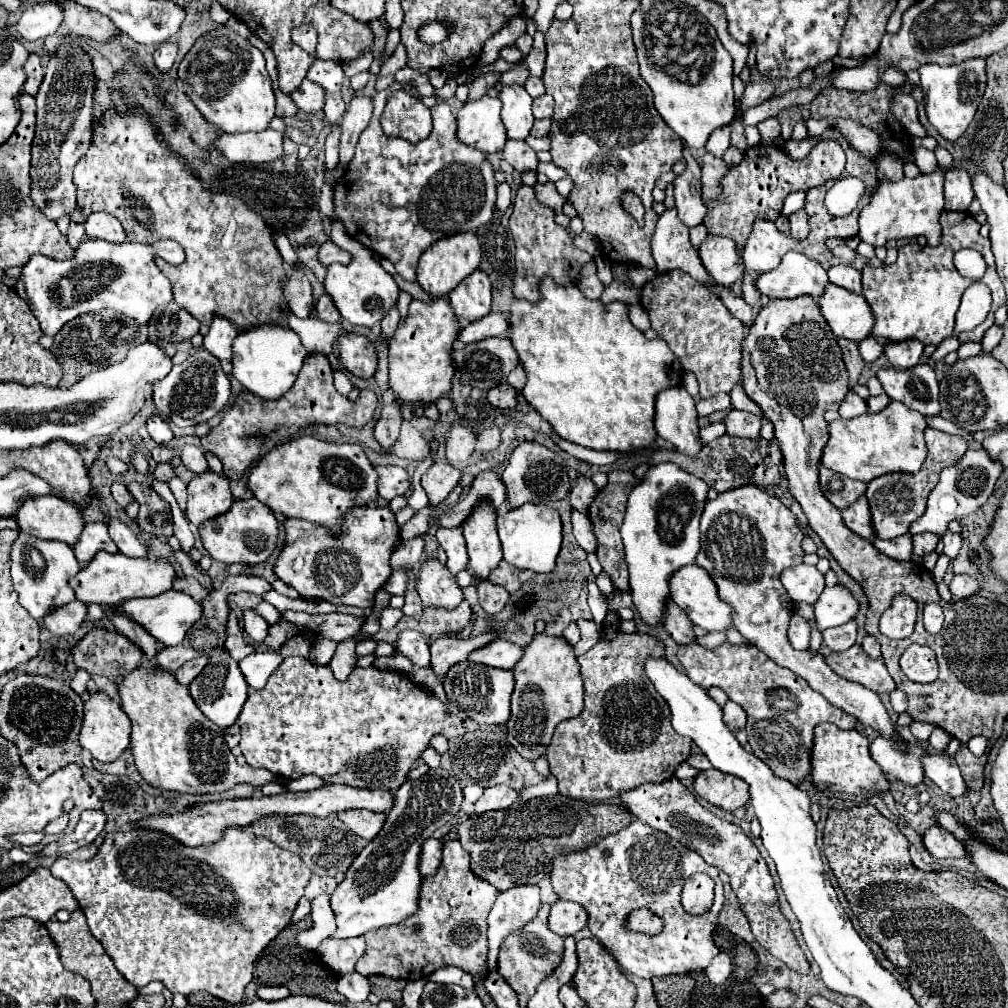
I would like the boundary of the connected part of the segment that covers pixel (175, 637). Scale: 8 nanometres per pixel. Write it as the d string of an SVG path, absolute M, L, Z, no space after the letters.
M170 590L156 598L134 598L130 602L124 602L122 606L116 606L116 610L130 614L134 622L138 622L142 628L146 628L146 632L150 632L156 640L164 642L166 646L174 646L182 642L190 626L194 626L194 622L202 618L202 604L180 590Z

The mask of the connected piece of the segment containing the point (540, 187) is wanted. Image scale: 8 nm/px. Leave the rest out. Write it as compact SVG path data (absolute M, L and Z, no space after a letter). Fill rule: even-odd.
M554 182L536 184L536 186L534 186L534 192L536 192L536 198L538 198L538 202L542 202L542 206L548 206L548 208L552 208L554 212L562 212L562 204L566 202L566 198L558 194L558 190L556 190Z

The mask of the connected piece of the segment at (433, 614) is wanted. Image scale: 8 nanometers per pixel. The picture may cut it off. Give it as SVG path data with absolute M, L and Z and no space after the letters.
M464 600L456 608L446 610L446 608L424 608L420 616L420 630L422 634L436 638L444 632L460 632L470 620L470 604Z

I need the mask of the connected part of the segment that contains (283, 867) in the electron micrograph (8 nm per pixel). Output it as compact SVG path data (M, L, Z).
M130 828L126 832L110 832L106 834L98 854L90 860L72 860L66 856L58 856L54 860L54 864L50 866L50 872L64 880L68 884L68 888L72 890L74 898L80 904L80 910L84 912L84 916L88 918L88 928L94 934L94 938L104 946L106 954L110 954L110 958L114 960L114 966L118 968L118 972L136 988L150 984L152 980L160 980L164 982L164 988L168 988L172 994L180 992L184 996L192 994L192 992L208 992L220 1000L226 1000L230 1004L238 1004L242 1002L244 996L244 988L248 986L248 982L252 980L252 970L254 970L254 960L260 956L260 952L268 946L270 940L274 940L288 924L290 918L294 914L294 908L298 904L298 900L304 896L304 888L310 880L310 868L300 860L300 856L278 848L274 842L270 842L264 836L256 836L244 830L232 830L226 828L222 838L218 842L206 844L206 846L184 846L182 842L170 838L168 834L160 832L160 830L150 830L150 828Z

